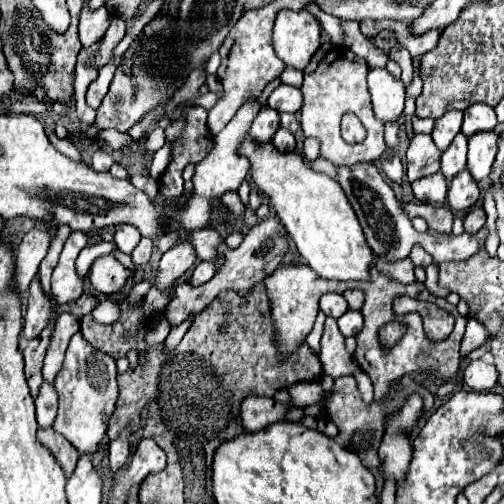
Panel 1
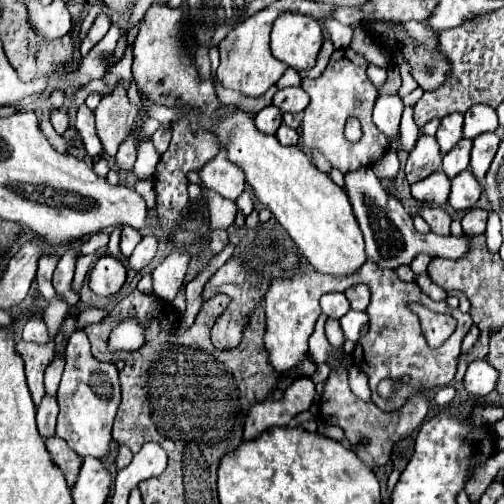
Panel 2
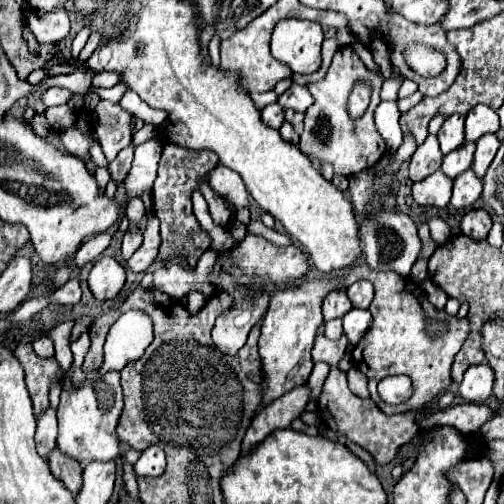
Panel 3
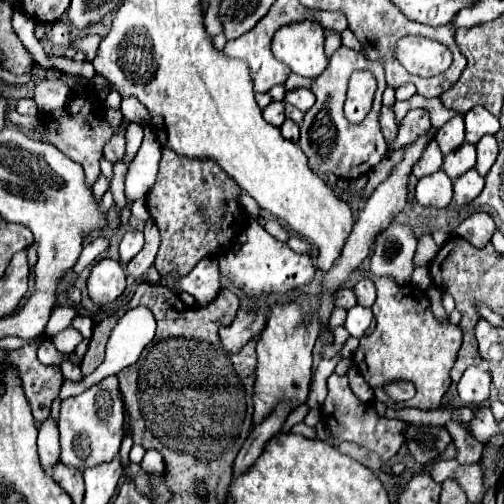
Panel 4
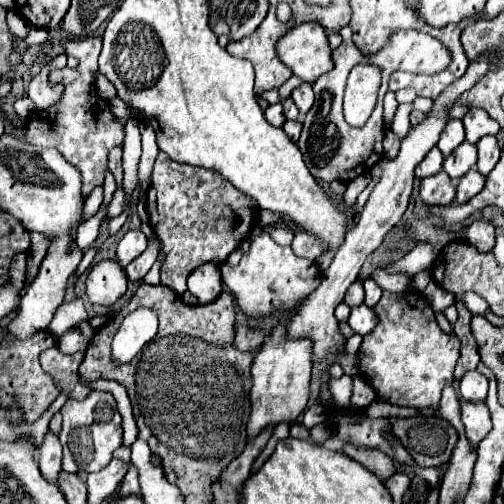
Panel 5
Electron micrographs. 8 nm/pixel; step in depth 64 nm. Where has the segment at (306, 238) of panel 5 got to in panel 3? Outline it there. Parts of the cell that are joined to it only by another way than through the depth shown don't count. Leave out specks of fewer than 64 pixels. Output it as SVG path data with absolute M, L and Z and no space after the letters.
M264 230L264 236L274 242L276 246L290 246L292 238L286 232L274 232L274 230Z

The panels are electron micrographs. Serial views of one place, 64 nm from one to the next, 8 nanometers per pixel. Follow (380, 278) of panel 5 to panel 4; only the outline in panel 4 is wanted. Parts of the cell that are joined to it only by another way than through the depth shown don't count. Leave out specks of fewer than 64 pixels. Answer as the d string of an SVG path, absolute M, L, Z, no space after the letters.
M390 224L390 228L376 238L374 254L370 256L370 274L376 278L388 276L398 286L408 284L412 276L414 250L416 238L410 226Z

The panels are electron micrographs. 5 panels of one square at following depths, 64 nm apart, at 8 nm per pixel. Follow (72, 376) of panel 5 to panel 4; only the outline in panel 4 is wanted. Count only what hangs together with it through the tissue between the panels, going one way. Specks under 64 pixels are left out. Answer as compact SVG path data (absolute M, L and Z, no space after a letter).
M44 340L44 344L38 350L38 360L46 366L58 366L64 362L64 356L54 348L54 344L50 340Z

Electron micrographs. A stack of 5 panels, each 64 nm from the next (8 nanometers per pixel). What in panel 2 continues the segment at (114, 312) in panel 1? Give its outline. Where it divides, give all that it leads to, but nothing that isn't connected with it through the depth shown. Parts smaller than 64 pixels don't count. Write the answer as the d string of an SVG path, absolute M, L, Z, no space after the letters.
M98 308L82 310L82 312L78 314L78 318L76 318L76 328L78 328L78 330L82 330L82 328L86 328L86 326L88 326L88 324L92 324L92 322L102 320L104 316L106 316L106 312L104 312L104 310L98 310Z

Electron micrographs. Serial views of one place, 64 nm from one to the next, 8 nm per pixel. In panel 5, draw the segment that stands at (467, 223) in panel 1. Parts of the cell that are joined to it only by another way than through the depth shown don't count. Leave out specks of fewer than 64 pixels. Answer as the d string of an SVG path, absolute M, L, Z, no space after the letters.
M476 220L466 230L466 240L480 252L490 252L496 244L496 230L488 220Z

